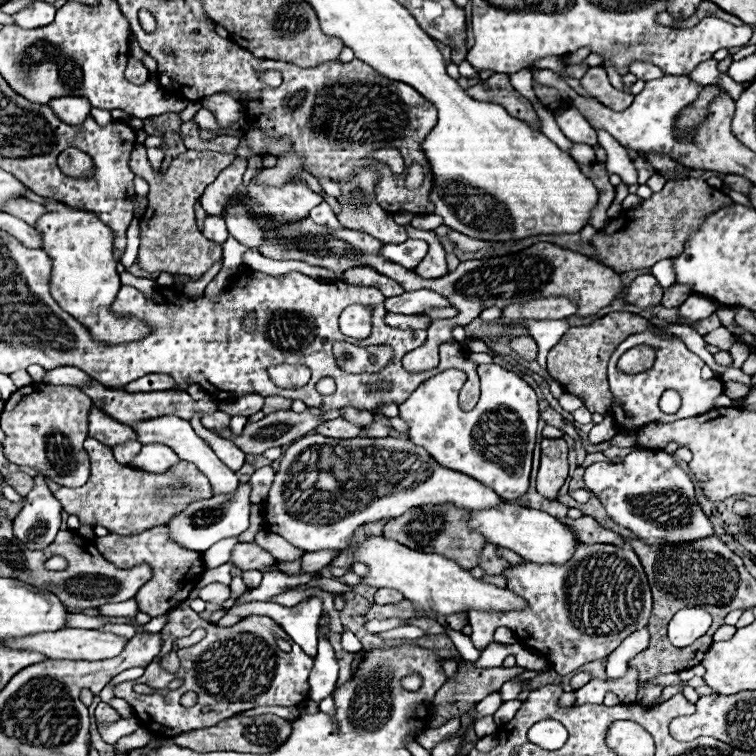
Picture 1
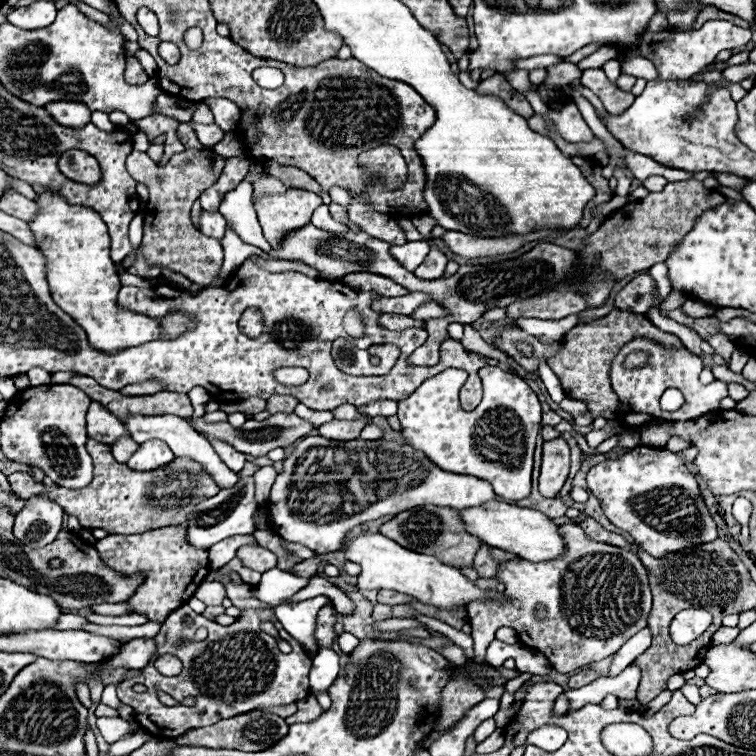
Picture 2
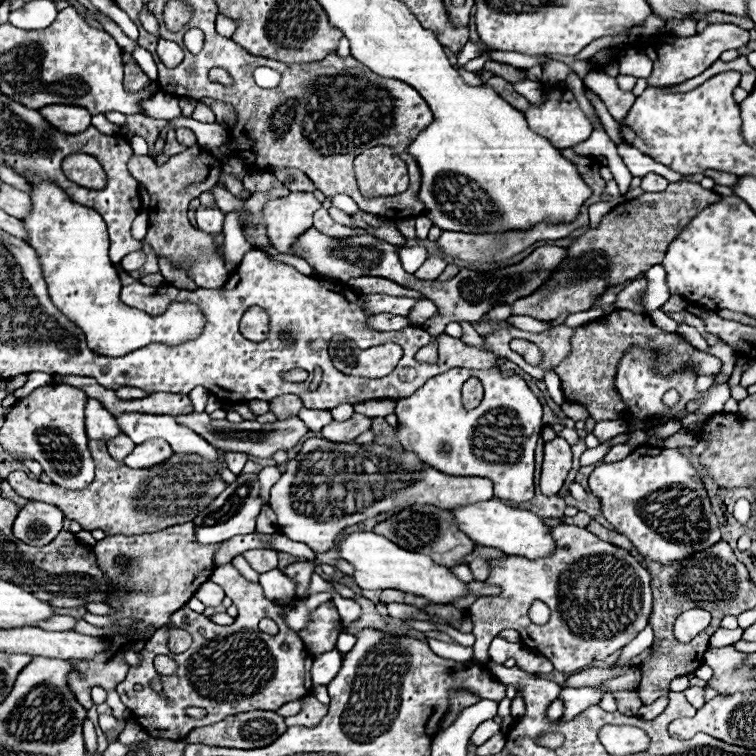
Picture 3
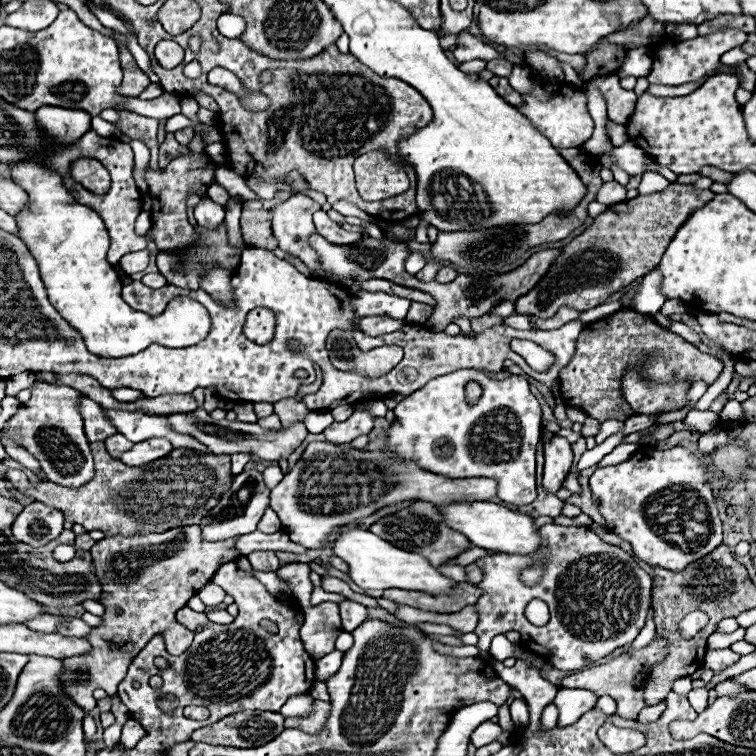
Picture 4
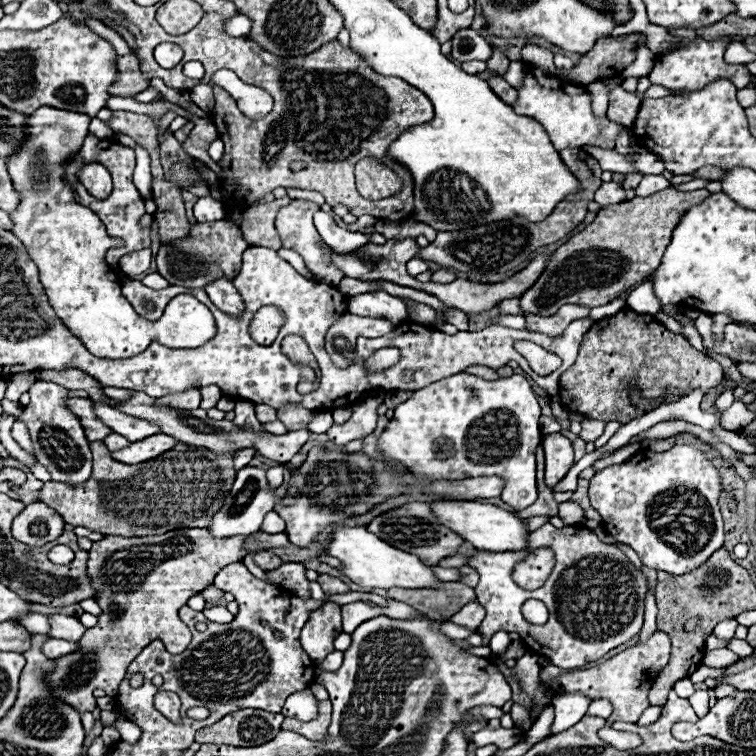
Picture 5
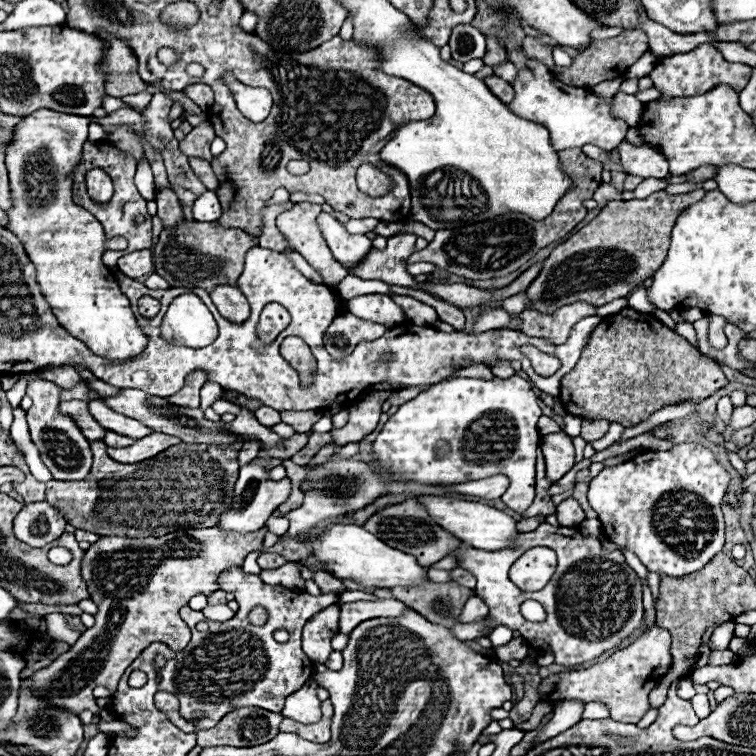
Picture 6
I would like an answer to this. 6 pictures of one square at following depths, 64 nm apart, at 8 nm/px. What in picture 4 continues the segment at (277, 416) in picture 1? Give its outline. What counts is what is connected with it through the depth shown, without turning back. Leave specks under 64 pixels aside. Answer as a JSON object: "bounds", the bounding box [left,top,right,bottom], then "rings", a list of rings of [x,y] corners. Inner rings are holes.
{"bounds":[168,410,308,460],"rings":[[[196,410],[188,414],[170,414],[168,416],[172,428],[178,432],[188,432],[190,436],[196,436],[202,444],[206,444],[214,454],[236,454],[236,452],[248,452],[262,460],[280,460],[280,456],[290,456],[306,438],[308,430],[302,422],[294,422],[288,428],[280,430],[268,430],[252,422],[230,422],[230,420],[214,420],[208,416],[206,410]]]}

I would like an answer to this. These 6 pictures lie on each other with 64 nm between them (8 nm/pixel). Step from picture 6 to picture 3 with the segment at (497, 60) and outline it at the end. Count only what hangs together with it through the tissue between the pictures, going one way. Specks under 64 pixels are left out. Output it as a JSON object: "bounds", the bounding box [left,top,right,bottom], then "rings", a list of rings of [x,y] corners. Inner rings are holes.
{"bounds":[484,62,524,82],"rings":[[[488,62],[486,66],[484,66],[484,70],[490,70],[492,74],[496,74],[496,76],[502,76],[504,80],[508,80],[508,82],[518,82],[518,80],[524,80],[524,72],[522,70],[518,70],[518,68],[514,68],[514,66],[508,66],[508,64],[500,64],[500,62]]]}

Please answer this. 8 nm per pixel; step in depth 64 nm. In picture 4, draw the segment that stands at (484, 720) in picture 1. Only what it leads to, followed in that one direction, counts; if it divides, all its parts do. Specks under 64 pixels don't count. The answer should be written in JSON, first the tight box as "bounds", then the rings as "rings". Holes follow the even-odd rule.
{"bounds":[470,720,512,746],"rings":[[[486,720],[470,736],[470,742],[474,746],[486,746],[486,744],[490,744],[494,740],[500,740],[504,746],[508,746],[508,744],[512,744],[512,732],[504,732],[498,724]]]}

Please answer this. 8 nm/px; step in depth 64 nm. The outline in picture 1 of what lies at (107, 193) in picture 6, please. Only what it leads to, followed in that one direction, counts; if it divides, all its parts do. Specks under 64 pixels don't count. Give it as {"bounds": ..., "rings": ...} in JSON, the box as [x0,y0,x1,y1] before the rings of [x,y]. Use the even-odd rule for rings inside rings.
{"bounds":[58,150,92,178],"rings":[[[64,150],[58,156],[58,166],[62,168],[64,174],[74,178],[88,176],[88,172],[92,172],[90,156],[80,150]]]}

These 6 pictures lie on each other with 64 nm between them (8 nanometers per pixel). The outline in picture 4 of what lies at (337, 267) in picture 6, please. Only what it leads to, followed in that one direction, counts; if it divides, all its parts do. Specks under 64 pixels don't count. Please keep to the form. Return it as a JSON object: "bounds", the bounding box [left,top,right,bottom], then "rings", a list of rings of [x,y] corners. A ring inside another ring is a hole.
{"bounds":[272,194,336,282],"rings":[[[292,194],[286,202],[276,204],[272,212],[272,234],[278,240],[278,248],[298,256],[308,268],[322,278],[336,282],[334,276],[324,276],[316,252],[308,246],[308,236],[314,232],[312,214],[320,210],[320,204],[304,194]]]}

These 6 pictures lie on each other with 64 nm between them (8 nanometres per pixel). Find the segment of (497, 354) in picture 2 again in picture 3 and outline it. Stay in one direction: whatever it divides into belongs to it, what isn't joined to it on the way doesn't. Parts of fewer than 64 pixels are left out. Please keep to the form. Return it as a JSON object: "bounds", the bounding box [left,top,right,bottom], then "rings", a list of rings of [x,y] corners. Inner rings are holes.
{"bounds":[460,322,484,348],"rings":[[[462,322],[460,326],[462,326],[462,330],[464,330],[462,340],[464,340],[468,346],[476,346],[476,348],[482,348],[482,346],[484,346],[484,338],[482,338],[474,328],[472,328],[472,324]]]}

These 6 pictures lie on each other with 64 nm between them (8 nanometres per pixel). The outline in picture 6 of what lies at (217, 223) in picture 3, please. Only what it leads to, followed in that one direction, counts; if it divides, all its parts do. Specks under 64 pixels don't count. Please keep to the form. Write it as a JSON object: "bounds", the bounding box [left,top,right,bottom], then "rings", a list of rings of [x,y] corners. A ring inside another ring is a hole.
{"bounds":[192,190,222,222],"rings":[[[210,190],[198,196],[198,200],[192,206],[192,214],[194,220],[198,222],[216,222],[222,216],[222,206],[218,202],[218,196]]]}

